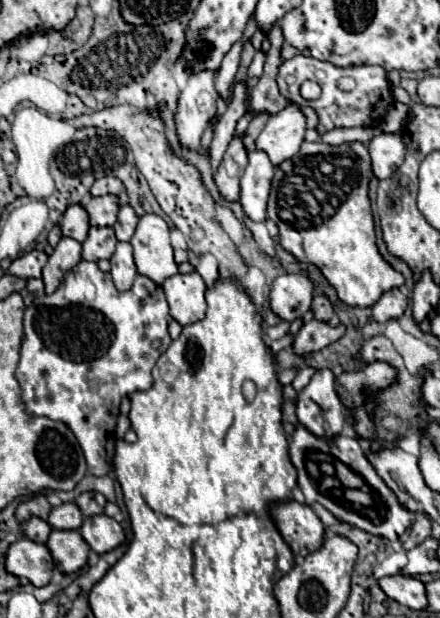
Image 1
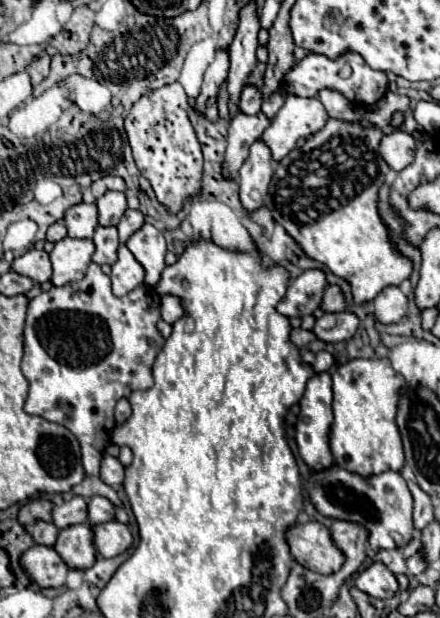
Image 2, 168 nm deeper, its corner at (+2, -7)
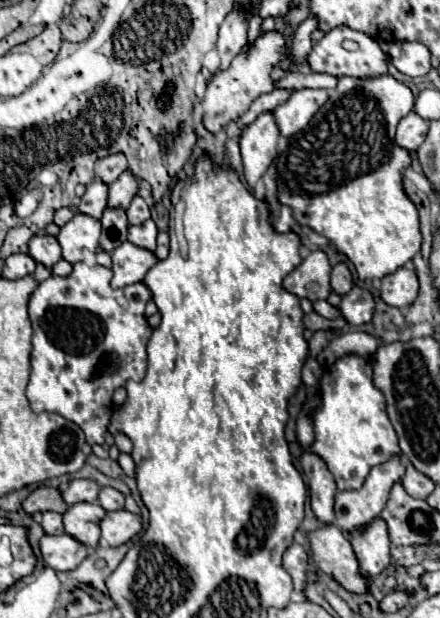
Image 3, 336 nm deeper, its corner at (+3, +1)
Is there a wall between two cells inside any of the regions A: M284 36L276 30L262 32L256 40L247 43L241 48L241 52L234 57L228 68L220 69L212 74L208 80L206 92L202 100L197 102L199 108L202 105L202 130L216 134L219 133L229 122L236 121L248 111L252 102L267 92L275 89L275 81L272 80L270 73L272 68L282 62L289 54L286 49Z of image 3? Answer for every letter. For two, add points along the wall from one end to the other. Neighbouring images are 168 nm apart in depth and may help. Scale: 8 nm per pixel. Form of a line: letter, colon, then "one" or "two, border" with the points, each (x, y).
A: one

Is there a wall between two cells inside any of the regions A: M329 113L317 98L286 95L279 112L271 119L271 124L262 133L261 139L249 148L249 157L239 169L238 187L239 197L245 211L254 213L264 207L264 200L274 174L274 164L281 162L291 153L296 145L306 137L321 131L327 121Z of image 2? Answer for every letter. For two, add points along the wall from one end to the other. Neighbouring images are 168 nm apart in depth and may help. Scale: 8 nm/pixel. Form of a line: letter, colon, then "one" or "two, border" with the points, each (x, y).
A: two, border (260, 139), (268, 148), (274, 163)

